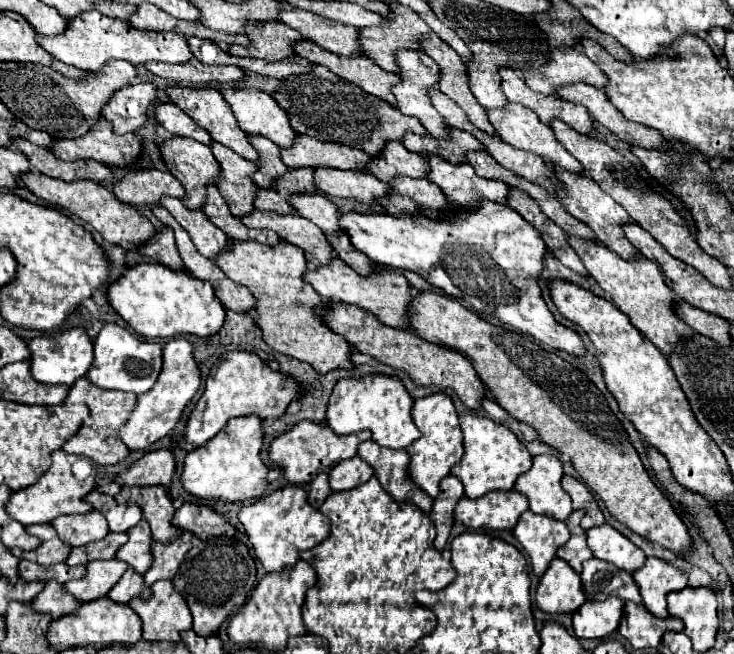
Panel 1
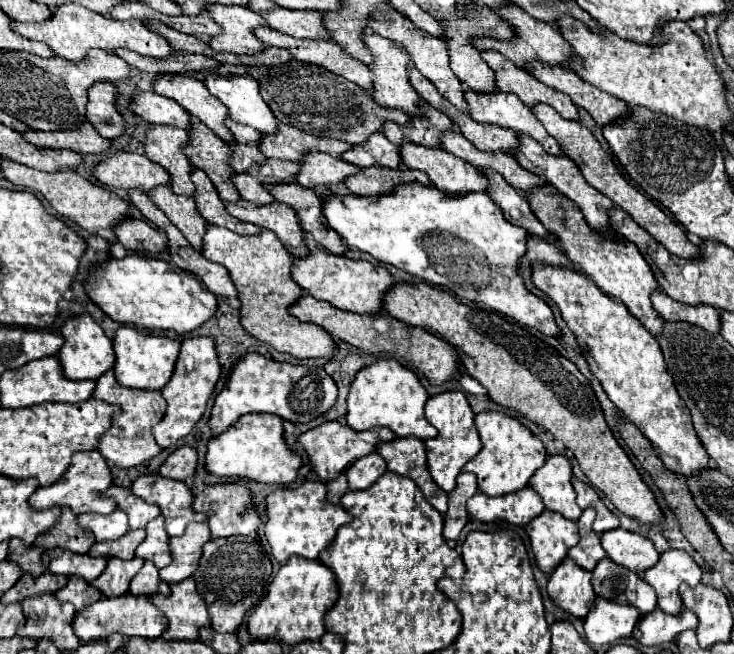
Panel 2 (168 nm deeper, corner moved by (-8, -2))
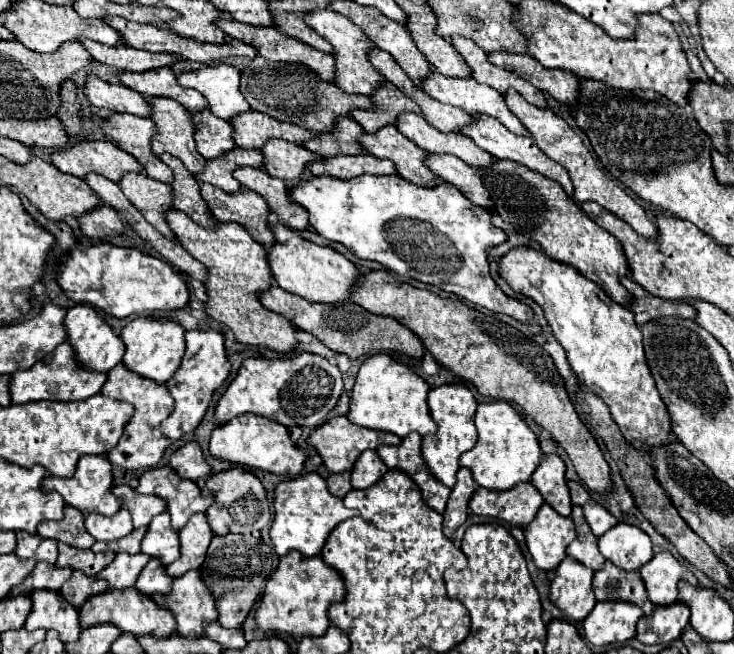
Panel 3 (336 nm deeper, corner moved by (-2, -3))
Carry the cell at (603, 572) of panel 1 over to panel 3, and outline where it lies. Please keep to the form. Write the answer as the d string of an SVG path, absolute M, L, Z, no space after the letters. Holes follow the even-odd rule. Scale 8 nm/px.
M605 563L603 569L593 575L593 593L597 601L615 599L627 601L643 609L643 613L653 613L653 603L647 597L645 583L637 571L623 571L613 563Z

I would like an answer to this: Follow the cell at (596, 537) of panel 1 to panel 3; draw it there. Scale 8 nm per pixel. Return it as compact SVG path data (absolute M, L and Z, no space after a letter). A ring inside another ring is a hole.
M617 523L599 537L599 551L623 571L637 571L653 557L653 545L645 531L629 523Z

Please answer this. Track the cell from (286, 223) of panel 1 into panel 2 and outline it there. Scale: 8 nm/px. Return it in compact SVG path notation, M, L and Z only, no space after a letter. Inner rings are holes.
M237 200L235 204L227 204L225 208L231 216L235 216L241 222L251 222L259 228L267 228L275 232L275 236L281 240L281 244L291 252L295 258L307 256L307 246L303 244L303 228L299 220L295 218L295 210L287 204L273 202L265 206L255 206L247 200Z

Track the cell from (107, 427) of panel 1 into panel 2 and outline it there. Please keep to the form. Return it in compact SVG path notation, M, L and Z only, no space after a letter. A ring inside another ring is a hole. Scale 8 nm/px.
M113 370L105 372L97 380L97 388L93 392L93 398L99 398L103 402L121 406L121 414L113 420L113 428L109 428L109 434L101 438L99 452L103 458L117 468L133 468L139 466L151 458L155 458L161 450L159 444L155 444L155 438L151 436L153 420L161 420L163 412L167 410L167 402L161 396L161 390L133 390L133 388L123 388L117 380Z

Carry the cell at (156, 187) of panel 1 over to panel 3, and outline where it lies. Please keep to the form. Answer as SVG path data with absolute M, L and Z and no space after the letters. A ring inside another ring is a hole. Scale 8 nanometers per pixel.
M85 141L53 153L53 165L63 173L85 177L97 173L113 183L119 183L125 173L143 173L143 167L133 155L121 151L111 141Z

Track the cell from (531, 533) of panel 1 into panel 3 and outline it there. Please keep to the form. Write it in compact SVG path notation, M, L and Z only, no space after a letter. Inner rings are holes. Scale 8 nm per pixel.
M545 503L523 533L535 567L551 571L565 559L565 549L575 539L575 525L571 517L557 515Z

